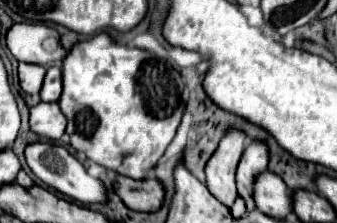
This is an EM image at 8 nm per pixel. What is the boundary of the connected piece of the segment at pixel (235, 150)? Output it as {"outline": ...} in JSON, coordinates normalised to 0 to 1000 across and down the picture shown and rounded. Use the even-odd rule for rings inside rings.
{"outline":[[[677,574],[641,664],[641,682],[623,700],[605,771],[611,771],[611,834],[617,852],[671,924],[688,924],[700,888],[700,825],[694,825],[694,771],[706,744],[706,717],[718,700],[718,673],[736,637],[736,610],[712,574]]]}

